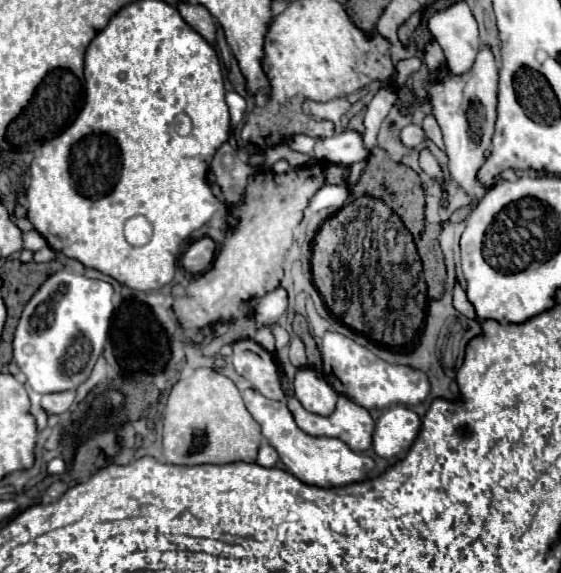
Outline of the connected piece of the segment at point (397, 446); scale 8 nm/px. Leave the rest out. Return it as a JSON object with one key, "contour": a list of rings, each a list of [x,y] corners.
{"contour":[[[390,407],[382,411],[374,427],[374,451],[390,459],[408,451],[420,431],[420,417],[410,407]]]}

